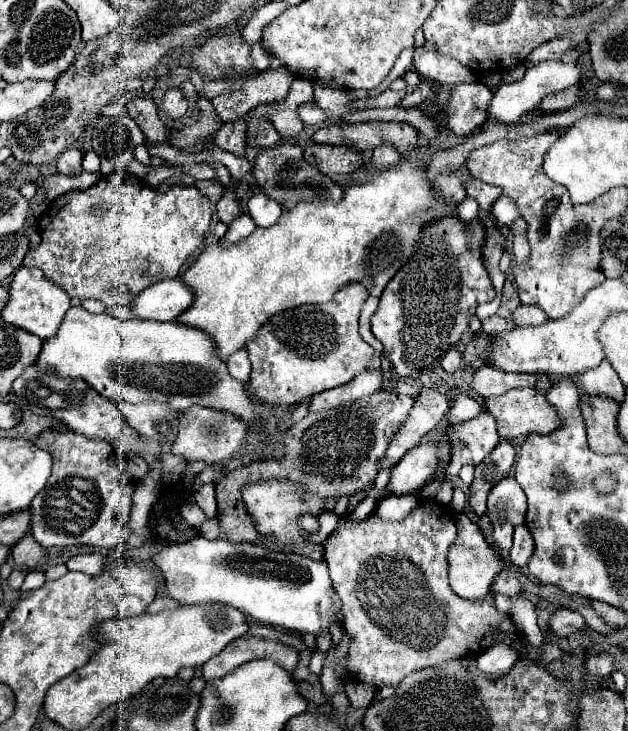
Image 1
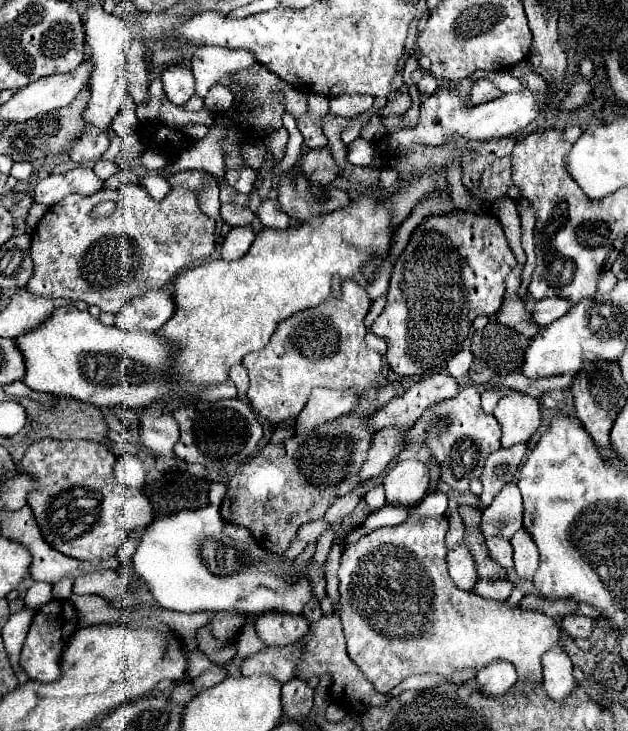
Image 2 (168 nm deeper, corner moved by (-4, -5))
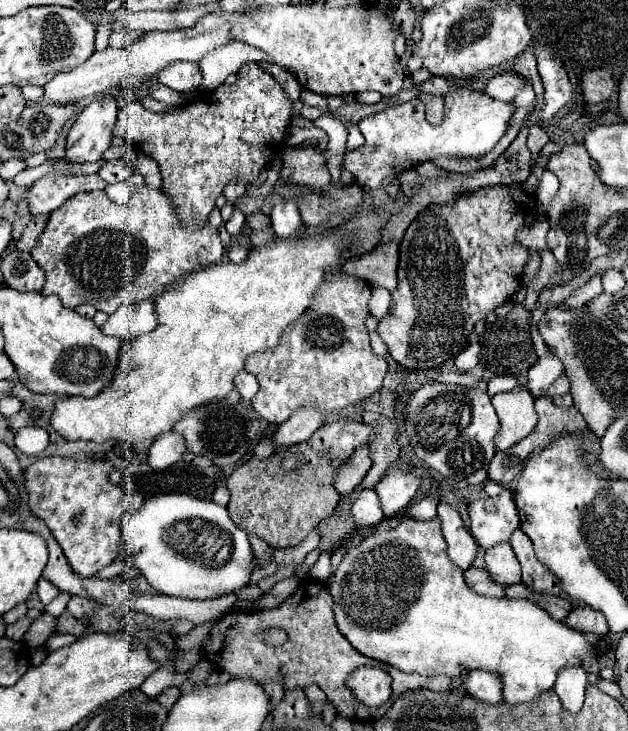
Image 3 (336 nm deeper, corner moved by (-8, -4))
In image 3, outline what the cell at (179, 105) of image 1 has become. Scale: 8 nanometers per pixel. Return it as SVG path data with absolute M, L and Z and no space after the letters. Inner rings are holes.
M180 61L180 63L172 63L166 69L162 69L158 73L158 81L174 91L190 93L202 83L202 73L200 73L198 63Z

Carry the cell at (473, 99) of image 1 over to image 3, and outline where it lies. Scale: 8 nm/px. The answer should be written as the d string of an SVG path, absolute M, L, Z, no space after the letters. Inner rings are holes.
M500 73L496 77L492 77L488 83L486 83L486 89L484 93L494 97L494 99L500 99L500 101L506 101L506 103L512 103L518 89L524 87L524 77L518 75L518 73Z

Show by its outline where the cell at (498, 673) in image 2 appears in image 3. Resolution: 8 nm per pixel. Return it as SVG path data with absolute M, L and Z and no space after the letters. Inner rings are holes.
M470 671L464 679L462 679L462 689L484 703L496 705L502 701L502 685L500 685L500 677L496 677L494 673L488 671Z

